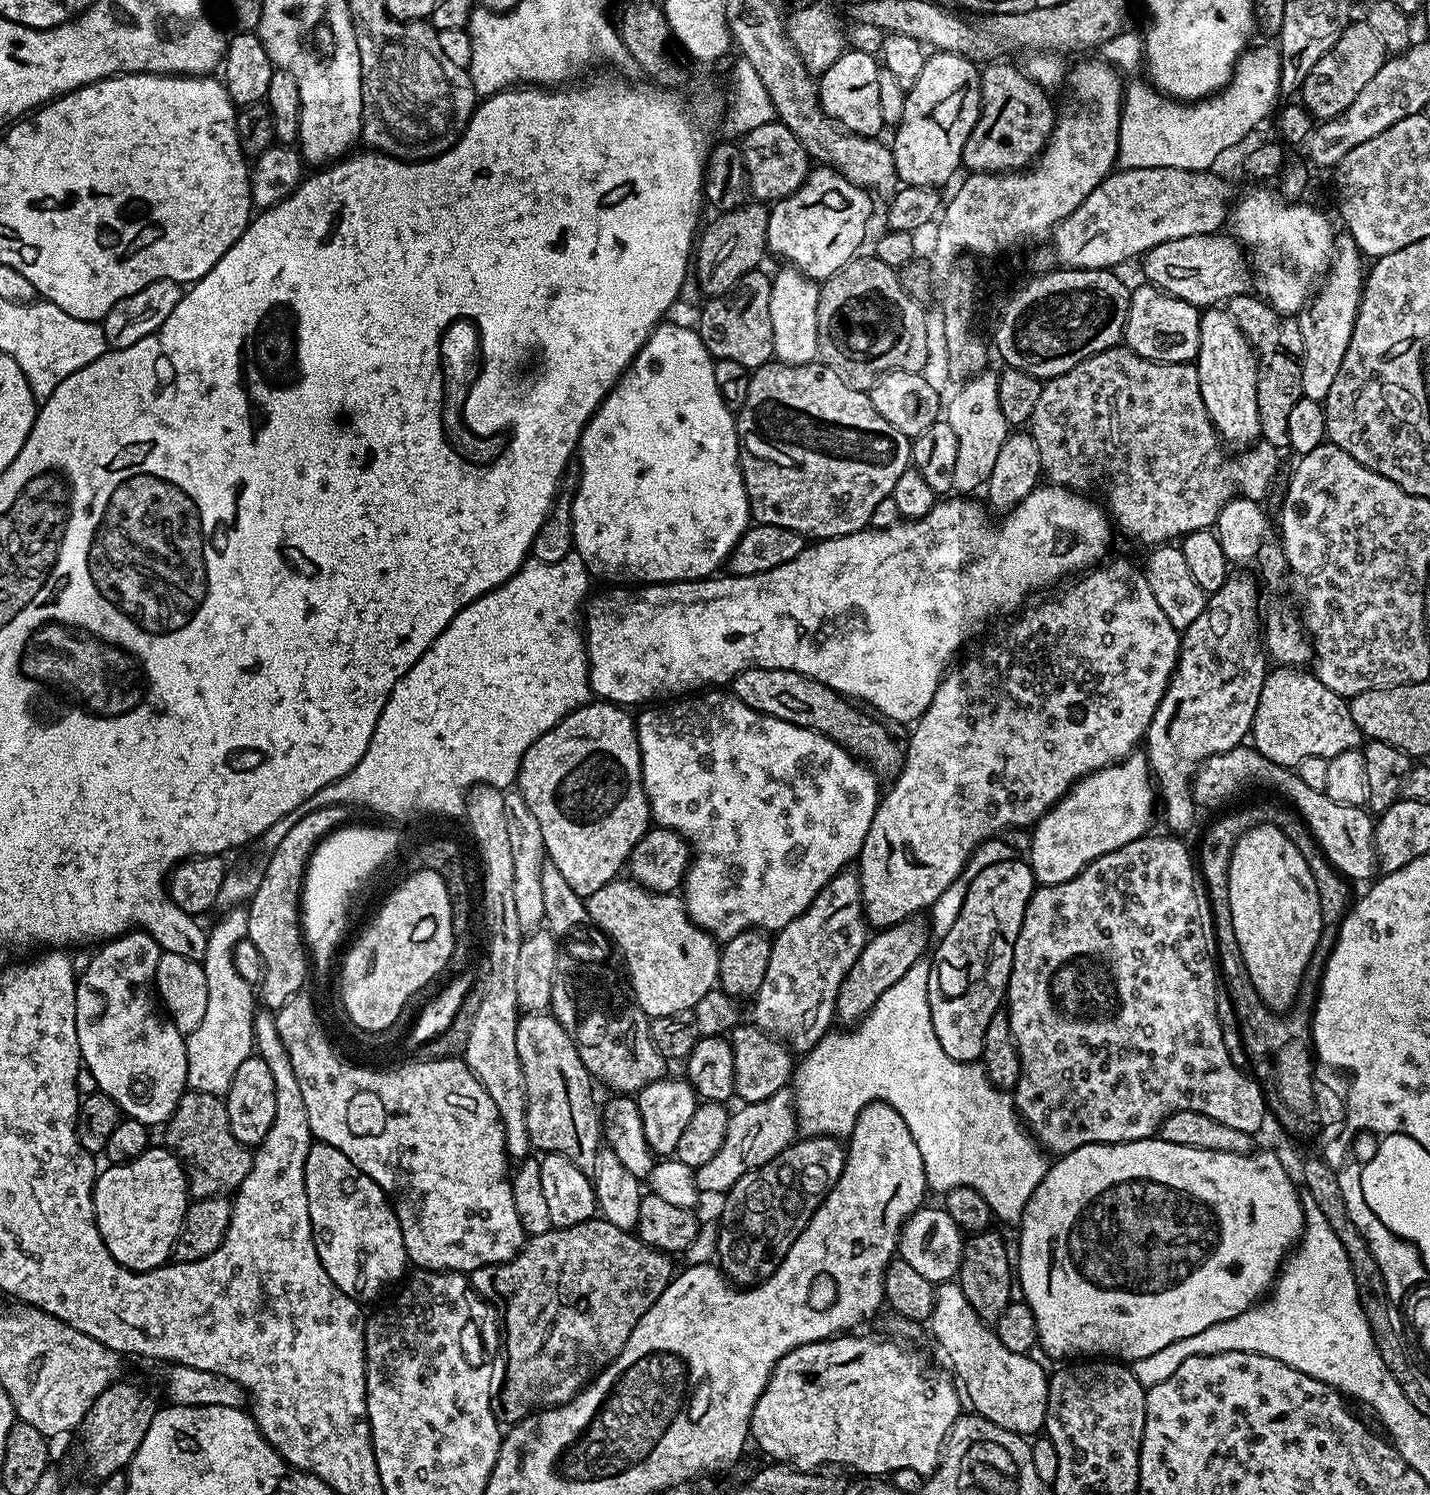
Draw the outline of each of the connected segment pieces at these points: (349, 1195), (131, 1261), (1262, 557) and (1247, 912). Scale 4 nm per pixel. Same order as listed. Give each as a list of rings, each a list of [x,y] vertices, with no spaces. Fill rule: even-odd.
[[[319,1142],[313,1143],[310,1154],[306,1154],[304,1181],[310,1206],[312,1241],[326,1274],[330,1274],[336,1288],[357,1302],[374,1299],[383,1288],[391,1289],[405,1275],[404,1267],[409,1267],[410,1261],[402,1242],[402,1230],[396,1212],[384,1191],[366,1174],[362,1174],[362,1170],[358,1170],[358,1166],[354,1166],[354,1162],[342,1154],[342,1150],[334,1150],[334,1146]]]
[[[149,1147],[147,1152],[126,1164],[105,1167],[105,1172],[103,1169],[97,1175],[92,1186],[92,1209],[96,1215],[96,1225],[102,1234],[102,1242],[106,1242],[106,1250],[110,1250],[119,1264],[134,1272],[149,1272],[169,1263],[178,1230],[182,1230],[182,1218],[190,1203],[188,1180],[184,1176],[180,1159],[172,1155],[167,1147],[159,1147]]]
[[[1233,498],[1224,504],[1218,514],[1214,531],[1222,542],[1222,550],[1229,565],[1241,564],[1241,569],[1248,570],[1251,564],[1260,567],[1258,576],[1261,581],[1276,584],[1280,579],[1285,579],[1286,565],[1284,563],[1284,549],[1280,543],[1277,529],[1268,521],[1268,516],[1263,512],[1261,505],[1255,500]]]
[[[1271,822],[1257,823],[1236,837],[1236,844],[1228,857],[1228,897],[1230,918],[1234,922],[1234,938],[1242,954],[1242,962],[1254,982],[1254,990],[1267,1008],[1283,1013],[1300,992],[1304,971],[1320,944],[1320,935],[1326,929],[1326,921],[1320,909],[1318,886],[1306,858],[1289,836]]]

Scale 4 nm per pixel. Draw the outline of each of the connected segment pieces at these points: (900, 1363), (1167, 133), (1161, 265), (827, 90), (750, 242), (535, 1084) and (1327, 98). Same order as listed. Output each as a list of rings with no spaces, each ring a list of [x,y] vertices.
[[[841,1334],[830,1340],[819,1340],[806,1346],[798,1346],[790,1350],[774,1366],[770,1378],[766,1382],[766,1390],[758,1398],[752,1415],[752,1426],[750,1429],[751,1439],[765,1452],[772,1456],[773,1461],[781,1464],[789,1464],[799,1472],[811,1472],[819,1469],[819,1464],[837,1464],[840,1468],[853,1468],[856,1472],[868,1476],[864,1478],[884,1478],[887,1472],[917,1472],[920,1478],[927,1478],[936,1471],[940,1465],[940,1453],[948,1438],[948,1431],[954,1426],[954,1422],[962,1415],[961,1393],[954,1383],[953,1377],[947,1371],[928,1364],[928,1360],[920,1352],[915,1352],[915,1347],[901,1342],[899,1339],[879,1340],[876,1336],[856,1336],[857,1334]]]
[[[1253,45],[1240,53],[1227,87],[1205,100],[1179,102],[1151,90],[1145,82],[1125,87],[1119,120],[1117,165],[1121,169],[1209,171],[1224,152],[1236,147],[1277,107],[1280,52],[1275,45]]]
[[[1228,234],[1183,236],[1162,242],[1144,253],[1142,263],[1143,279],[1153,288],[1182,298],[1182,302],[1190,302],[1201,310],[1227,302],[1232,296],[1245,295],[1254,280],[1245,249]]]
[[[845,50],[838,62],[834,62],[834,66],[830,66],[830,70],[826,70],[819,77],[818,91],[824,113],[849,132],[857,132],[860,136],[879,137],[880,131],[885,127],[882,110],[878,107],[878,74],[881,70],[876,56]]]
[[[745,202],[741,208],[713,215],[713,220],[703,225],[694,244],[694,276],[696,274],[699,291],[705,292],[705,297],[726,294],[742,274],[755,272],[761,267],[760,259],[766,256],[769,211],[767,203]]]
[[[547,1011],[524,1012],[516,1027],[516,1037],[526,1090],[526,1130],[533,1149],[540,1154],[562,1154],[574,1166],[591,1174],[602,1146],[602,1116],[592,1097],[594,1078],[586,1070],[576,1043]]]
[[[1366,22],[1349,23],[1329,52],[1318,59],[1309,76],[1305,78],[1298,93],[1299,103],[1303,104],[1313,121],[1334,119],[1342,114],[1342,110],[1346,110],[1346,106],[1350,106],[1350,102],[1354,102],[1354,98],[1358,98],[1362,86],[1366,86],[1366,82],[1370,82],[1370,78],[1378,74],[1385,59],[1386,49],[1382,38],[1374,34],[1372,27]]]

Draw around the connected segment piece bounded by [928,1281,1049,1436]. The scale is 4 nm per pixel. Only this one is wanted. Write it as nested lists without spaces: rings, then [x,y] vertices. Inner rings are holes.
[[[957,1281],[939,1284],[935,1289],[928,1326],[948,1358],[965,1399],[970,1400],[971,1409],[1002,1429],[1023,1436],[1039,1433],[1044,1426],[1049,1398],[1047,1370],[1031,1355],[1014,1354],[1008,1350],[998,1340],[995,1331],[975,1314]]]

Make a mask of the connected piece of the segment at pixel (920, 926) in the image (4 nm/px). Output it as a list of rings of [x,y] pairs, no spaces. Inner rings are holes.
[[[920,918],[904,920],[901,924],[892,924],[889,928],[877,931],[865,944],[862,954],[858,954],[858,962],[854,962],[846,978],[842,978],[836,999],[835,1019],[839,1023],[841,1020],[844,1026],[859,1024],[878,1002],[878,998],[882,998],[882,994],[886,994],[886,990],[890,990],[890,986],[894,986],[894,982],[898,982],[898,978],[902,978],[902,974],[906,974],[906,970],[929,951],[928,940],[929,925],[925,921],[923,924]]]

